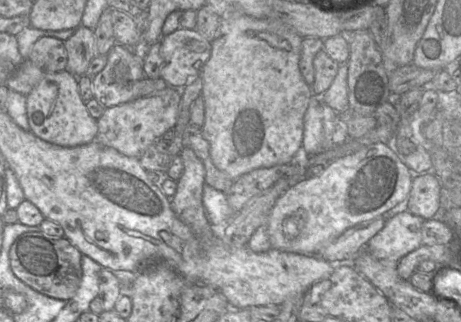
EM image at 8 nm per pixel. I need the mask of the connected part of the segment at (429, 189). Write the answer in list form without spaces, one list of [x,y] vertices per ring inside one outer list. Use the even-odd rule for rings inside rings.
[[[432,174],[415,176],[407,197],[407,211],[425,221],[436,218],[441,213],[441,184]]]

